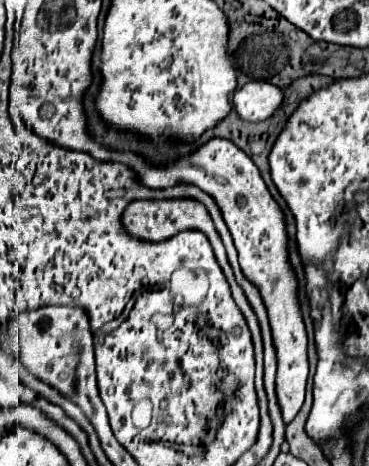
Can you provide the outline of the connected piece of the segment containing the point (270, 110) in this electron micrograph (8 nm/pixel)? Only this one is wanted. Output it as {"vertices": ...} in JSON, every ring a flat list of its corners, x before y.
{"vertices":[[252,81,234,91,234,109,240,119,248,123,260,123,262,119,270,119,284,101,284,93,280,87,264,81]]}

